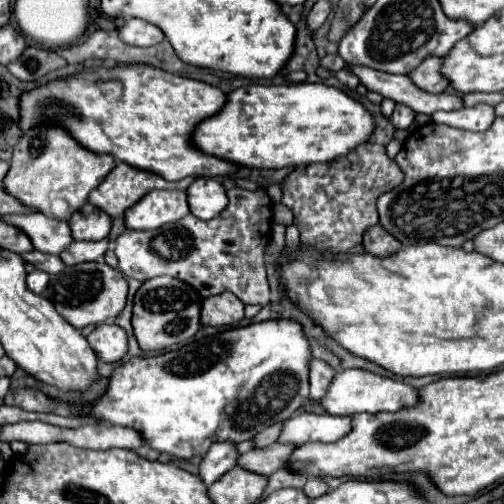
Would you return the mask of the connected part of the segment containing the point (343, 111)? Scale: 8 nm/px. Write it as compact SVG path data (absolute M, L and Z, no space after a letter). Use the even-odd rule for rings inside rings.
M323 83L247 85L231 91L223 109L195 127L193 145L201 153L247 169L295 169L347 155L369 139L373 127L367 109L335 87Z

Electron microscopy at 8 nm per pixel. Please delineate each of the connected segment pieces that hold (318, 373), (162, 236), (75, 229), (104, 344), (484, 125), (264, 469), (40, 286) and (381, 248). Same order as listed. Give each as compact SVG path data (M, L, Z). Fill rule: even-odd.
M311 359L309 361L309 387L311 387L311 397L321 399L325 391L329 389L331 379L335 377L335 369L329 367L325 361Z
M235 187L227 195L229 205L211 221L201 221L189 213L155 231L127 229L121 233L115 241L119 269L139 281L159 275L177 277L197 289L203 299L231 291L245 305L267 305L271 289L263 267L263 251L271 239L273 201L265 189L247 191Z
M87 203L85 207L81 207L81 211L73 213L69 227L75 241L101 241L109 235L111 221L109 215L103 215L103 211Z
M97 325L89 335L87 343L97 355L97 359L105 363L117 363L127 353L127 335L117 325Z
M475 105L475 107L463 107L457 111L437 111L431 115L435 123L445 123L457 129L467 129L467 131L487 131L491 123L495 121L495 113L491 105Z
M273 443L263 449L251 449L249 453L239 455L237 465L257 475L271 475L277 469L287 467L293 449L295 449L293 445L281 445L281 443Z
M35 269L33 273L27 275L27 287L29 287L33 293L37 293L37 295L41 295L41 293L45 291L47 283L49 283L49 275L47 275L45 271Z
M373 225L363 235L363 247L367 253L385 257L385 255L395 253L401 247L401 243L397 239L393 239L393 235L389 235L381 225Z

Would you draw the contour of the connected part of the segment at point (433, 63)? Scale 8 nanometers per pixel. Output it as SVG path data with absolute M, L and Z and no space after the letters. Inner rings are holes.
M437 57L425 59L425 63L417 65L413 71L409 71L407 77L409 77L419 89L423 89L423 91L427 91L427 93L443 93L443 91L447 91L449 83L447 83L447 79L439 73L441 61L443 61L443 59L437 59Z

